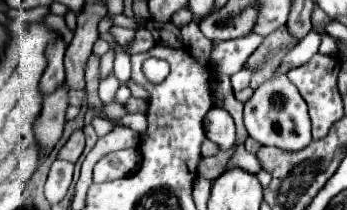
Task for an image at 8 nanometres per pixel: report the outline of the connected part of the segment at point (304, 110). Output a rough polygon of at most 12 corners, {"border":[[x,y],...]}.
{"border":[[286,75],[244,103],[258,143],[286,151],[312,141],[308,105]]}

